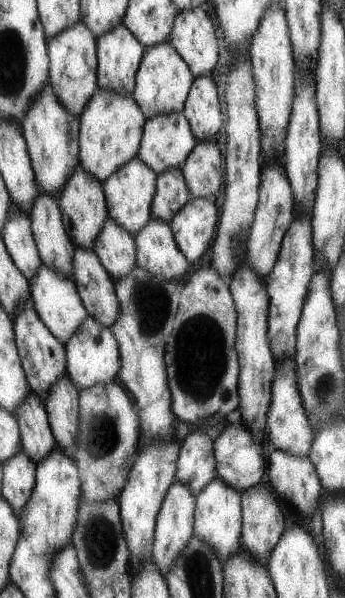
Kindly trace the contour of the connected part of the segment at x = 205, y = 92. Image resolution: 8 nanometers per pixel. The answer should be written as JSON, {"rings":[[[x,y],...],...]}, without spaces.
{"rings":[[[209,75],[195,77],[181,113],[196,141],[212,142],[222,127],[222,113],[216,86]]]}

